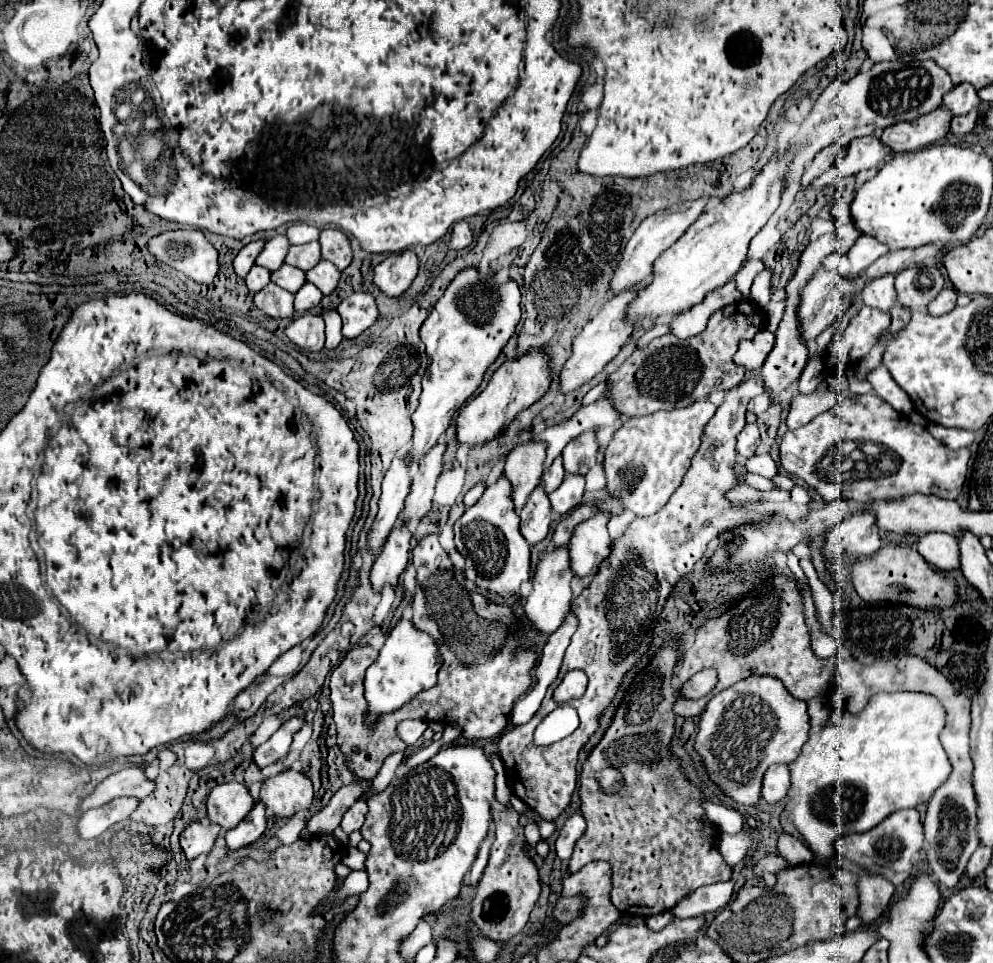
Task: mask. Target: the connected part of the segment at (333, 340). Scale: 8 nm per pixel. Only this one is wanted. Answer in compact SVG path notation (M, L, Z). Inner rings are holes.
M336 310L322 312L322 318L326 322L326 348L332 350L342 342L342 318L338 316Z

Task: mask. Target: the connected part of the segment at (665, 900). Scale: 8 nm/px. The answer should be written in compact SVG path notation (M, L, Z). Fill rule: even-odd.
M672 636L662 642L658 652L650 658L650 666L646 670L640 670L622 702L616 708L616 714L606 728L602 740L596 744L596 748L590 752L588 760L582 766L580 774L580 812L586 820L586 832L582 838L576 842L568 870L570 874L578 872L582 866L594 862L594 860L604 860L612 866L612 902L616 904L618 912L622 914L634 914L634 916L654 916L658 912L672 910L680 900L690 896L696 888L716 884L720 880L730 880L732 868L724 862L720 850L718 850L718 836L720 830L716 824L706 816L706 810L702 802L706 800L704 792L696 788L684 774L680 758L674 756L672 752L672 740L676 734L676 714L674 714L674 702L678 698L702 698L706 696L714 684L716 676L692 676L686 684L676 688L672 684L674 678L674 668L678 666L678 648L680 648L680 638ZM604 768L616 768L622 778L624 786L622 792L614 794L620 798L604 796L600 790L600 784L596 780L596 772Z

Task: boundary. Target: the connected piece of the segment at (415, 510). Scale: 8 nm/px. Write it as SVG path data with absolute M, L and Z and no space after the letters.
M438 442L430 454L420 458L416 476L412 478L410 494L406 498L406 506L404 506L404 514L402 514L404 520L418 522L430 510L434 486L436 486L438 476L442 474L442 466L444 466L444 452L446 452L446 442Z

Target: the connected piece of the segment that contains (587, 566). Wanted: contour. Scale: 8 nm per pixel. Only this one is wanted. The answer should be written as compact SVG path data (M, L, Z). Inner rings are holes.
M596 512L590 520L576 526L574 536L568 544L570 564L578 578L596 574L602 560L610 554L610 536L606 524L610 520L610 512Z

